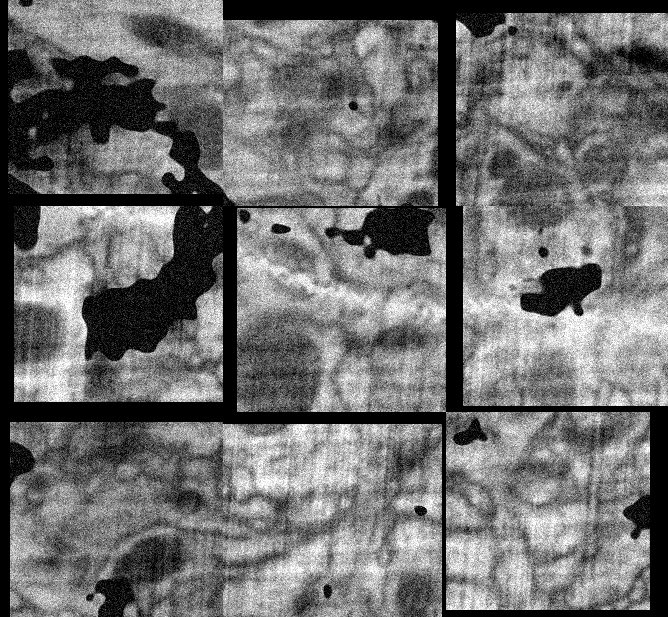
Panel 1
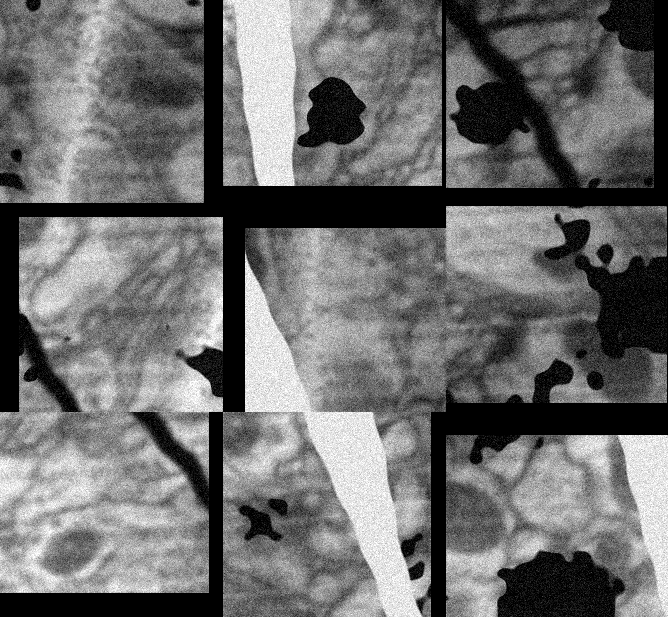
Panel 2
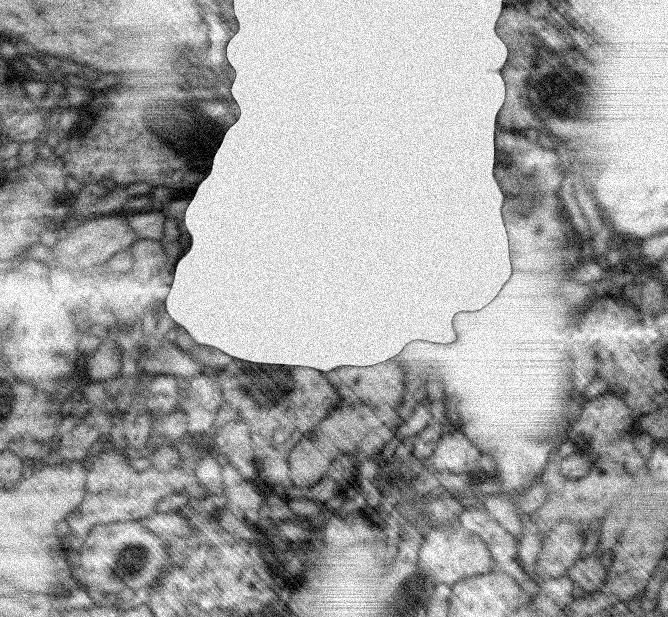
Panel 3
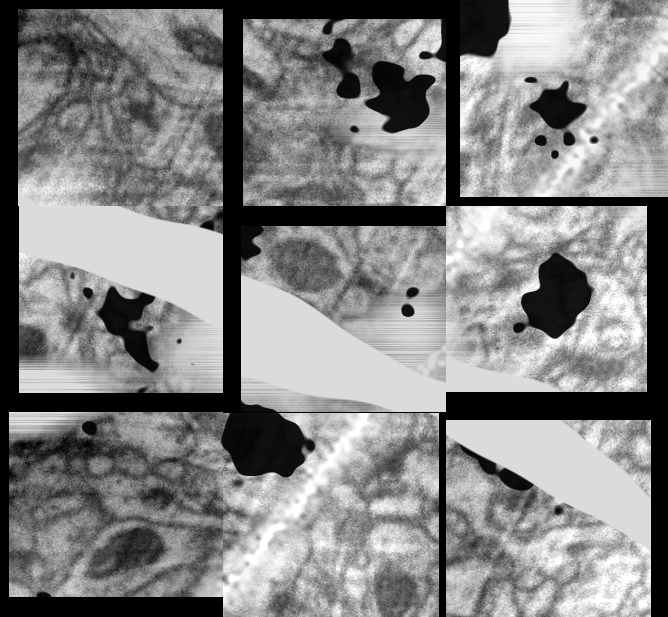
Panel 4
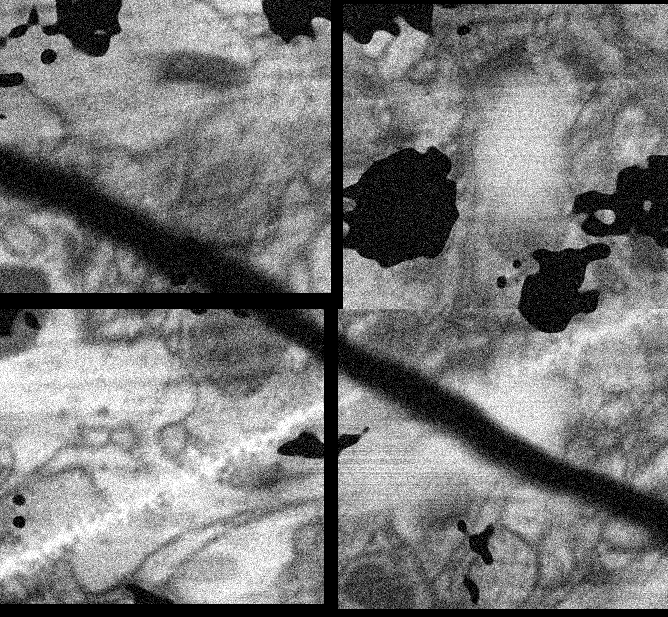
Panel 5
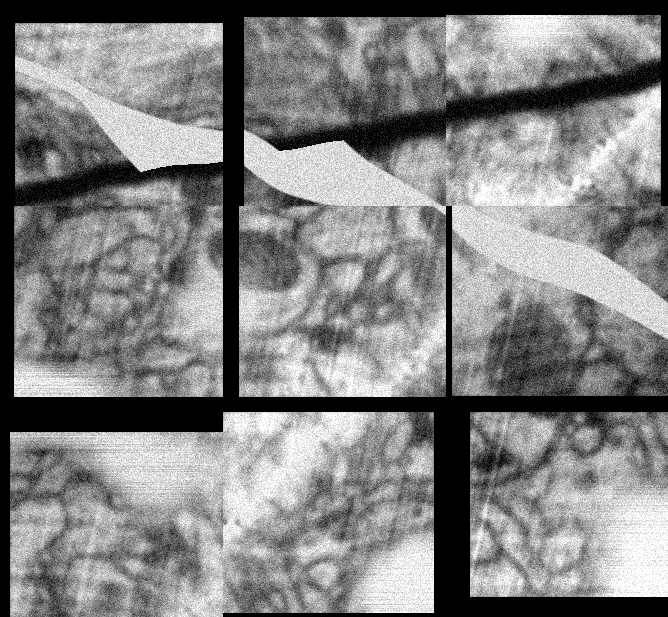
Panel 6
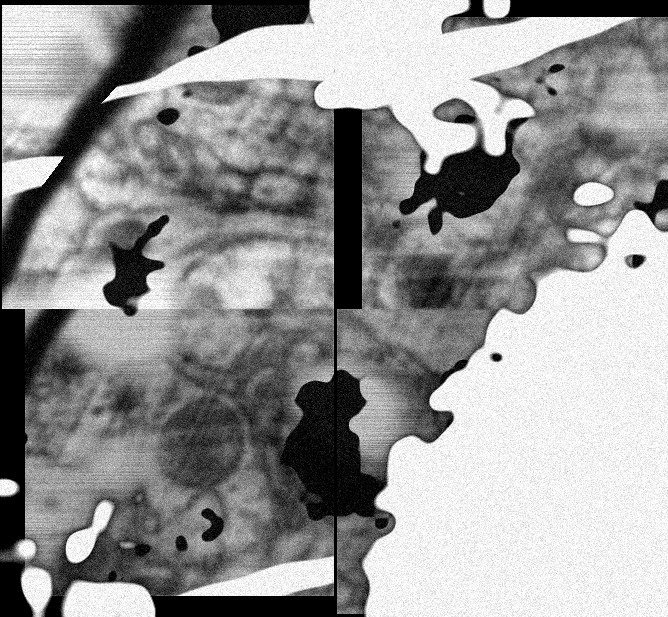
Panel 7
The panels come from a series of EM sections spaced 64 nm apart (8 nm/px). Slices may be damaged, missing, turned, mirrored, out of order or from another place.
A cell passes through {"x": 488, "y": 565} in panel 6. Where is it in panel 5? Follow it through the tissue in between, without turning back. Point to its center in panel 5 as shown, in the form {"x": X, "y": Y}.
{"x": 504, "y": 574}

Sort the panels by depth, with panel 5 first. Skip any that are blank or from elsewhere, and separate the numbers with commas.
5, 7, 4, 1, 2, 3, 6

